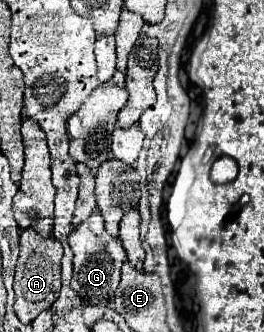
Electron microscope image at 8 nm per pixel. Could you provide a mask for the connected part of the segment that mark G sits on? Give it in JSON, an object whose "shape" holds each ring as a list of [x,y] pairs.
{"shape":[[[96,210],[86,222],[82,222],[70,236],[68,244],[74,252],[74,276],[72,276],[72,290],[92,306],[108,306],[114,300],[114,292],[120,282],[120,268],[126,260],[124,246],[118,238],[112,238],[104,230],[104,220]]]}

